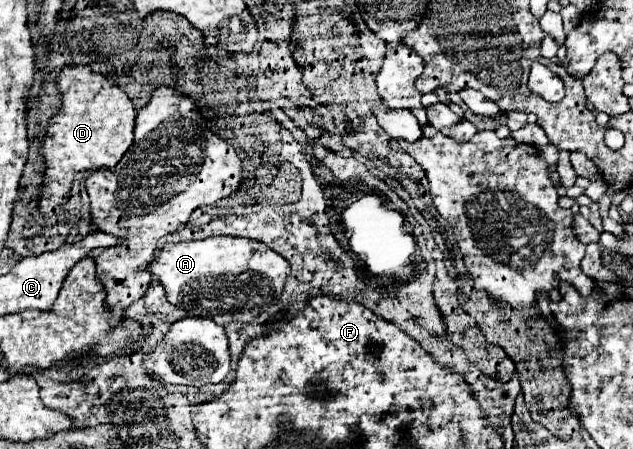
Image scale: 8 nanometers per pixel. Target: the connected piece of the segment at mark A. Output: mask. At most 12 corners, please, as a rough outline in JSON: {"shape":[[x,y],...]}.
{"shape":[[233,236],[169,242],[147,270],[221,326],[277,304],[289,262]]}

